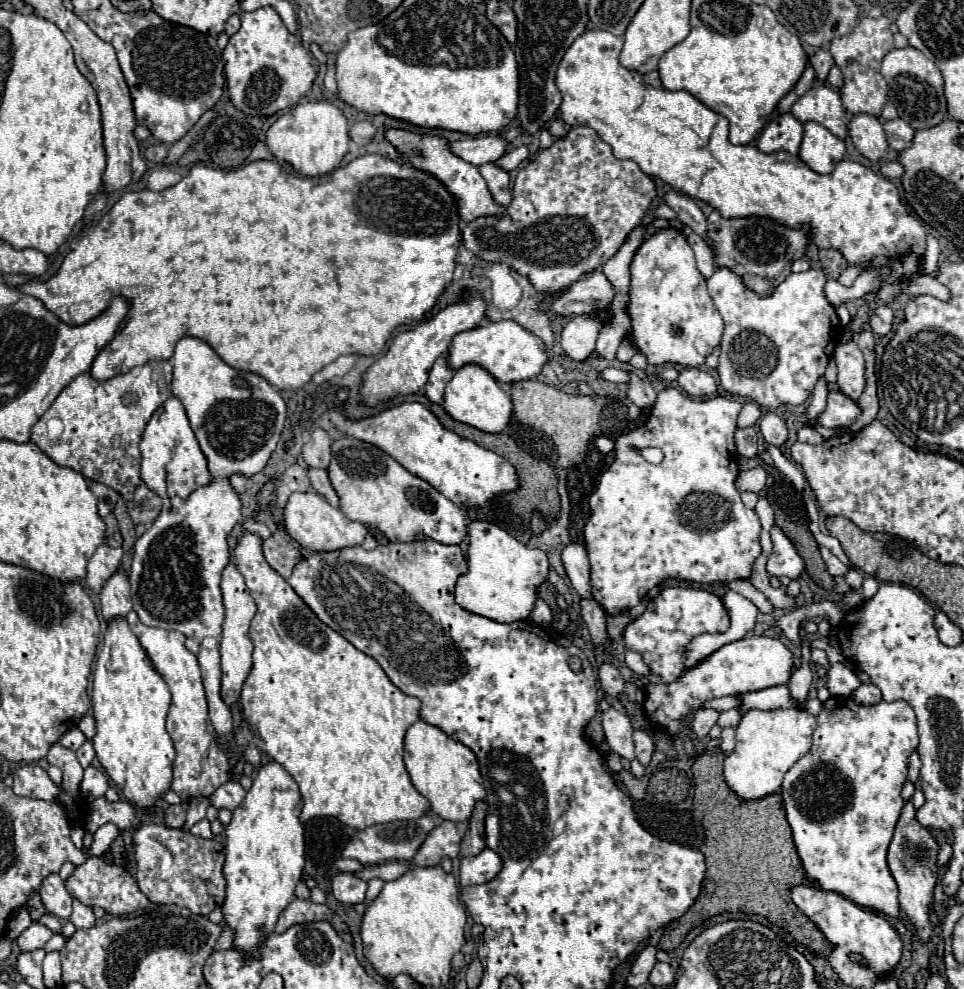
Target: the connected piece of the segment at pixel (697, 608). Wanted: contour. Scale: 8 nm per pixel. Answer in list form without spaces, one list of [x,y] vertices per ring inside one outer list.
[[[666,587],[662,589],[646,607],[646,611],[632,621],[622,639],[626,649],[638,651],[644,657],[644,663],[660,675],[662,683],[676,681],[684,667],[684,649],[686,645],[702,633],[724,633],[730,627],[728,611],[724,609],[722,601],[704,591],[704,589],[682,589],[682,587]]]

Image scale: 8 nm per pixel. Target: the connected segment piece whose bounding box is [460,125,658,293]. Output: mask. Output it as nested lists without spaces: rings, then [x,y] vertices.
[[[576,125],[566,137],[556,139],[550,149],[542,149],[534,161],[518,169],[512,203],[500,217],[478,217],[462,227],[462,245],[482,261],[510,265],[516,273],[524,275],[538,293],[558,293],[582,275],[602,267],[624,245],[628,233],[642,223],[656,195],[656,185],[650,175],[642,173],[634,161],[616,159],[610,145],[604,143],[592,127]]]

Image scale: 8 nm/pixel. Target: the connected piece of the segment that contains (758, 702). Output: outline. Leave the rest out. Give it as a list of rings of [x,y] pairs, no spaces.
[[[776,685],[776,687],[762,689],[762,691],[744,693],[740,711],[742,713],[746,713],[748,709],[766,709],[768,711],[768,709],[784,709],[784,707],[796,707],[796,705],[800,705],[800,703],[790,697],[788,687]]]

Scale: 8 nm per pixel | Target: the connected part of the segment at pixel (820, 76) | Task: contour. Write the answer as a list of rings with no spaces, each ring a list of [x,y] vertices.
[[[820,49],[820,51],[816,51],[816,53],[810,57],[810,65],[812,65],[814,71],[816,71],[816,79],[818,79],[820,83],[824,83],[824,79],[826,79],[826,75],[828,75],[830,67],[834,65],[834,61],[832,61],[832,55],[830,55],[826,49]]]

